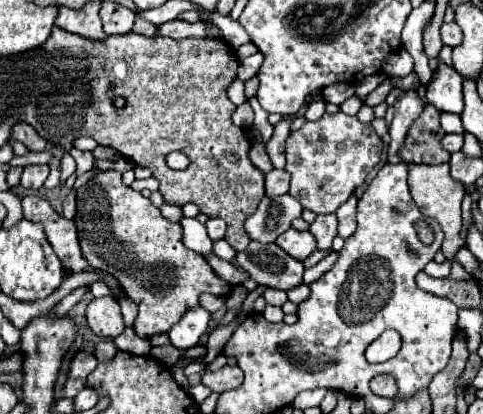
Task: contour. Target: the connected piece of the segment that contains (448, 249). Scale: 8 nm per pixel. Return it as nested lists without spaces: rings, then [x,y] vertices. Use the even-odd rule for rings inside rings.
[[[438,163],[438,165],[410,165],[410,173],[408,173],[408,187],[410,187],[410,195],[414,199],[414,203],[420,207],[420,213],[426,217],[432,217],[440,223],[442,231],[444,231],[444,243],[442,243],[442,253],[446,255],[446,259],[454,259],[454,253],[462,247],[460,241],[460,227],[462,227],[462,185],[452,181],[450,173],[448,173],[448,163]]]

